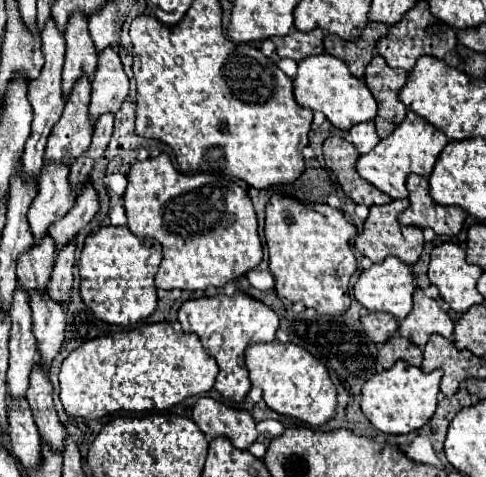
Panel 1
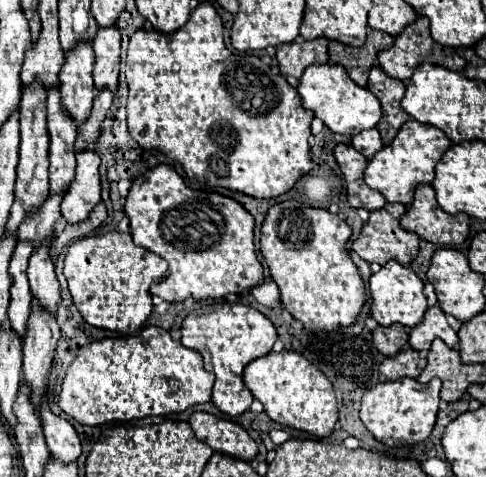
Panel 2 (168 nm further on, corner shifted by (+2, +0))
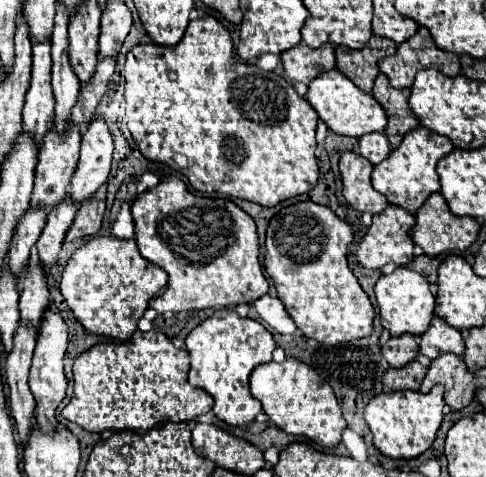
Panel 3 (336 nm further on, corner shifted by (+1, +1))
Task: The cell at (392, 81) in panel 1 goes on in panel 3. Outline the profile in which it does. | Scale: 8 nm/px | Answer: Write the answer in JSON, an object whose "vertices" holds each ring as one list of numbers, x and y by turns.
{"vertices":[[379,74,373,86,373,98,385,108,387,116,389,116,389,124,385,128,385,136,389,138,391,148,397,148,403,140,403,136,419,126,417,116,413,114,413,110,409,108,409,94,411,90,397,90,389,84,389,80,385,78,385,74]]}

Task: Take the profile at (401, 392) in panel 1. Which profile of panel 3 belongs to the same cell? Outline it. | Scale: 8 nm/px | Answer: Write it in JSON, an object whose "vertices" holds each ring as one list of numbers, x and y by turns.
{"vertices":[[441,384,433,386,429,394,403,390,403,392,389,392,389,394,375,396,365,408,365,420,371,428,375,448,383,456,389,456,389,458,411,460,411,458,421,456,425,450,431,448,437,436,437,430,443,422,443,412,441,412,443,406,445,402,443,402]]}

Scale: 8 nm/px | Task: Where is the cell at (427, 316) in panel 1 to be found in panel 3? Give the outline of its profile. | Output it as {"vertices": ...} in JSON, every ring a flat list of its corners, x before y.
{"vertices":[[433,318,429,330,419,338,421,354,425,354,429,360,435,360,437,356,451,352,457,356,463,356,465,342,459,330,449,328,441,318]]}

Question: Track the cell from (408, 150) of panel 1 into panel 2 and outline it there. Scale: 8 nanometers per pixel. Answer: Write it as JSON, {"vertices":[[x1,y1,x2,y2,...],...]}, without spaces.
{"vertices":[[416,119,406,121,400,131,396,133,396,139,382,147,380,153,376,153,368,167,364,169,364,179,370,189,380,191,386,201,390,203,404,203,410,205,414,199,414,189,418,183,432,183,434,179,434,167,442,159,444,151,452,145,452,141,436,127,424,125]]}

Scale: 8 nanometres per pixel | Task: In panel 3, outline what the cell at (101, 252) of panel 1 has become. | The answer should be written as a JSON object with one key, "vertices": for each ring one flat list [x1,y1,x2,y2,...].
{"vertices":[[95,236,85,242,67,262,61,276,61,294,75,318,91,334,127,342,137,330,137,320,147,310,149,300,167,286,167,274,141,258,135,240]]}

